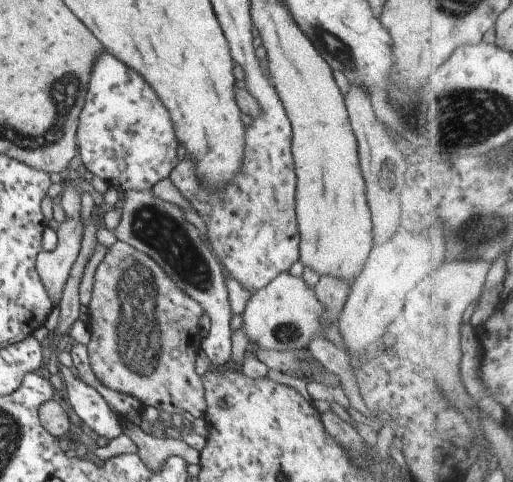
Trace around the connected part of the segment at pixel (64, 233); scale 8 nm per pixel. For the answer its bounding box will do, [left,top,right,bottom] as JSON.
[34,183,84,307]

